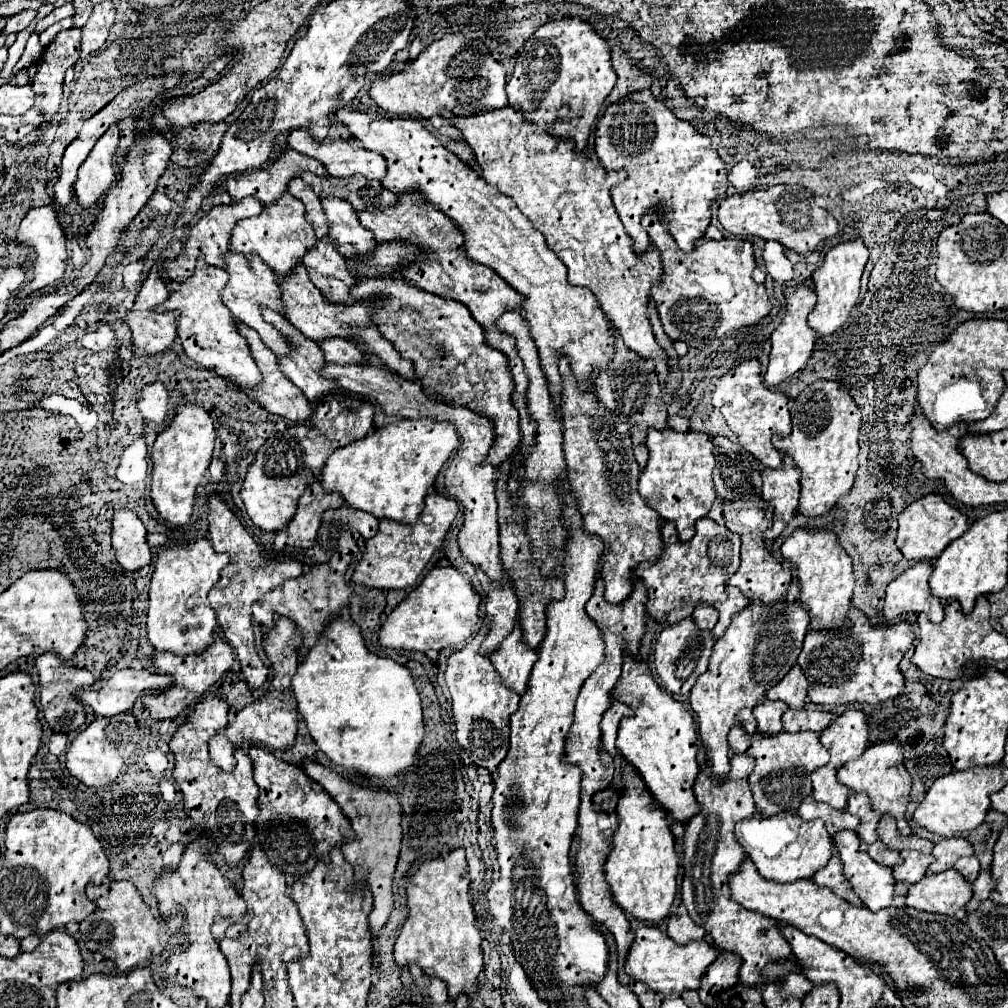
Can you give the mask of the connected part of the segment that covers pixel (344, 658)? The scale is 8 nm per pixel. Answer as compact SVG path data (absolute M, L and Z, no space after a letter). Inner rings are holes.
M336 617L326 623L322 635L292 677L292 691L312 739L332 763L342 765L350 773L366 775L368 779L394 777L414 763L424 737L424 725L420 695L414 687L410 669L392 659L382 659L370 653L364 645L360 627L354 621Z

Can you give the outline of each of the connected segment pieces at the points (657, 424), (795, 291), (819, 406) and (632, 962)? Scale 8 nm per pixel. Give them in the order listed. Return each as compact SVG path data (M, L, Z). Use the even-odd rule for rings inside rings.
M610 325L610 331L614 333L614 357L610 365L600 371L594 369L594 389L600 399L610 411L614 413L626 413L628 421L632 423L630 435L634 443L634 457L640 467L646 465L648 461L648 449L644 445L646 441L646 431L650 427L654 429L664 429L666 427L666 405L662 399L662 387L658 383L658 375L654 369L654 361L640 357L638 353L632 353L632 349L626 349L622 337L616 333L616 329Z
M800 283L800 285L794 285L794 287L786 287L784 297L786 297L786 315L770 337L772 351L770 351L770 363L768 363L768 369L766 369L766 375L764 375L764 381L768 385L778 385L784 379L788 379L790 375L794 375L796 371L800 371L806 365L808 357L812 355L814 341L816 341L816 333L806 321L808 315L812 313L812 309L814 309L816 301L818 301L816 291L812 289L812 285Z
M820 379L808 385L796 399L790 399L790 415L792 415L792 433L780 441L774 441L776 449L788 453L796 467L802 471L800 475L800 513L806 517L824 515L832 509L832 505L838 501L838 497L846 495L854 483L856 471L858 471L858 435L862 425L862 411L846 393L840 389L836 381Z
M640 925L634 929L634 935L636 939L626 959L626 973L632 979L648 985L652 991L662 995L682 993L686 989L698 989L706 967L718 957L718 949L714 945L708 945L708 941L702 939L678 945L666 935L666 931L654 925Z

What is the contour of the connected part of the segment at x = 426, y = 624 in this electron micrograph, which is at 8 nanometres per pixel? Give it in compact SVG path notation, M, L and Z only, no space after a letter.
M434 567L422 583L386 617L378 643L390 649L408 651L440 651L448 645L462 643L470 637L472 627L478 623L480 595L474 591L470 579L454 567Z

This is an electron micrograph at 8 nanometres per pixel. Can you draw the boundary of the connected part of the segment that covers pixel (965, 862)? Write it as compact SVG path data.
M962 857L962 859L956 861L954 869L960 871L970 883L974 883L976 877L978 877L978 871L980 871L980 863L978 863L976 857Z

